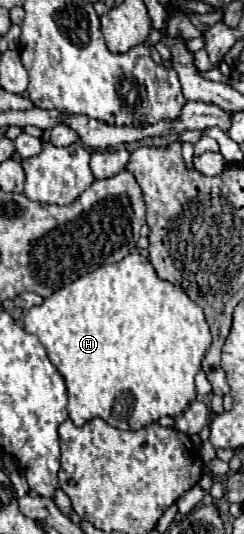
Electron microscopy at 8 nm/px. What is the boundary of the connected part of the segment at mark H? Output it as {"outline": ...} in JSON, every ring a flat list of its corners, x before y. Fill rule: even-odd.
{"outline":[[130,253,126,255,120,263,112,263,112,265,102,265,98,267,96,271,80,277,78,281,58,289,56,293,52,293,50,297,44,299,42,305,38,307,32,307,28,311,28,315,24,317,24,331,26,333,32,333,40,339,40,343,46,347,46,353,52,361,52,365,58,369,58,373,64,377,66,381,66,389,68,389,68,415,72,419,74,425,82,427,84,423,100,417,104,419,108,425,116,427,116,429,122,429,122,431,138,431,154,421,158,421,160,417,176,417,180,415,188,405,190,401,196,397,196,385,194,385,194,377,196,373,200,371,200,363,202,363,202,357,206,355,206,351,210,349,210,343,212,343,212,337,210,337,210,329,208,329,208,323,204,319,204,313,202,309,198,309,198,305,194,301,190,301,190,297,174,287,172,283,168,281,162,281,158,279,154,267,150,265,148,257,140,255,140,253]]}

